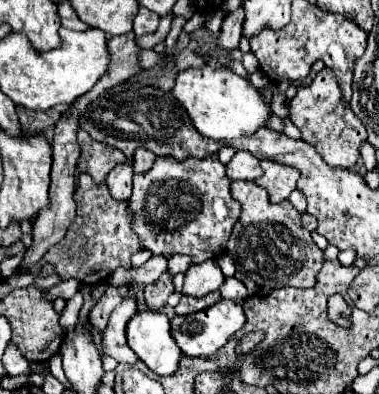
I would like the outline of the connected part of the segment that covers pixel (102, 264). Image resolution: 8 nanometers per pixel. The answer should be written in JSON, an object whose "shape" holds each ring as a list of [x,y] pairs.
{"shape":[[[80,173],[80,177],[78,177],[78,189],[74,193],[74,201],[78,205],[78,209],[76,209],[76,221],[70,225],[66,237],[60,243],[56,243],[44,255],[44,259],[40,261],[40,265],[36,265],[36,267],[30,269],[30,273],[38,273],[44,263],[52,263],[56,267],[56,273],[62,275],[62,279],[74,277],[80,283],[96,285],[100,281],[106,281],[118,267],[130,267],[130,255],[136,253],[136,251],[140,251],[140,243],[138,243],[136,233],[130,229],[130,215],[126,211],[126,207],[128,207],[126,201],[112,199],[106,183],[94,183],[94,179],[90,175]]]}

